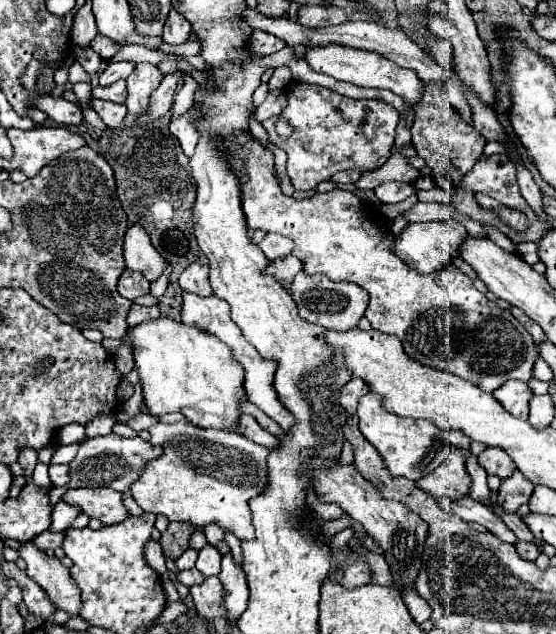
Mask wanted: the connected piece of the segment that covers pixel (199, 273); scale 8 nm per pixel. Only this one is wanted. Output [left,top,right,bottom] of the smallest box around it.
[179,263,213,297]

